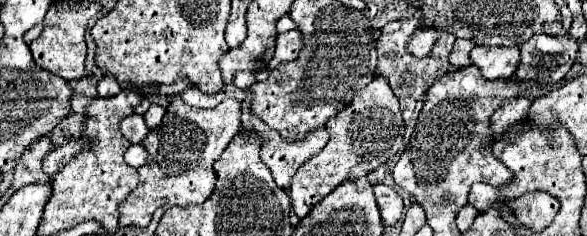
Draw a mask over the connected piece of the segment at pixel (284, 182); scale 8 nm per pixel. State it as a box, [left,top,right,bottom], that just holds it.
[242,102,328,190]

